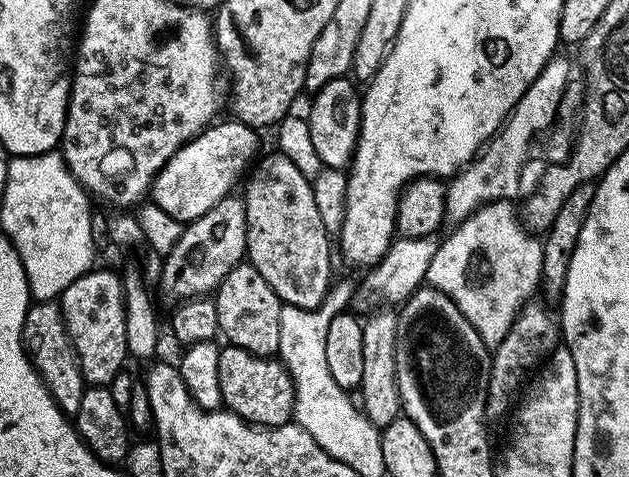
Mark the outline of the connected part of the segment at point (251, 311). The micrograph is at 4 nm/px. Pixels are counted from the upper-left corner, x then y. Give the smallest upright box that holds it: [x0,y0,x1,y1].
[215,262,283,358]

